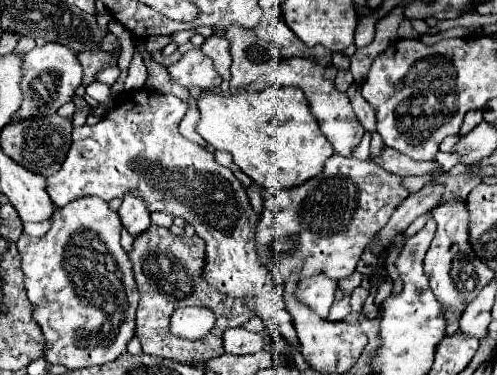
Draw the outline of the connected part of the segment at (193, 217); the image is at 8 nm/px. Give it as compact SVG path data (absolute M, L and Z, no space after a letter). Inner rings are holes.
M127 91L119 97L119 105L109 111L97 125L83 125L73 129L73 145L67 153L67 159L63 161L61 169L47 177L47 193L53 199L55 209L65 207L73 199L79 199L83 195L97 195L105 201L111 201L115 197L123 197L125 191L137 189L145 197L145 203L149 211L165 211L175 217L183 217L187 223L191 223L201 239L207 243L207 267L205 267L205 279L221 293L233 295L233 297L245 297L249 307L265 321L267 329L273 333L277 341L287 341L291 345L297 345L295 327L291 321L291 315L285 309L283 291L261 261L257 253L257 213L253 211L249 197L245 193L245 187L239 183L239 179L233 175L231 169L221 167L215 163L213 153L209 153L205 147L187 141L179 133L179 123L187 113L187 103L177 99L175 95L165 93L153 93L147 95L145 91Z

